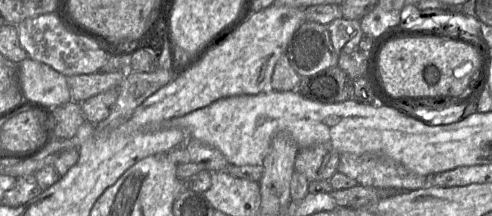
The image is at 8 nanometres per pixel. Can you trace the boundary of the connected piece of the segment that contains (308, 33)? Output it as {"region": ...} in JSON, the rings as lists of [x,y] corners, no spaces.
{"region":[[[305,21],[292,36],[286,51],[291,66],[300,76],[311,76],[338,64],[328,28]]]}

